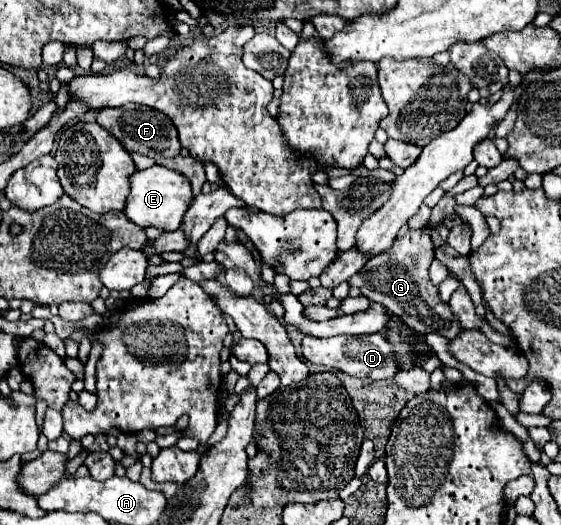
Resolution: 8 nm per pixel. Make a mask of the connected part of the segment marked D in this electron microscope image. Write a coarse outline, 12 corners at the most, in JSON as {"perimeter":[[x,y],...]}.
{"perimeter":[[381,334],[305,336],[305,360],[361,380],[399,372]]}

